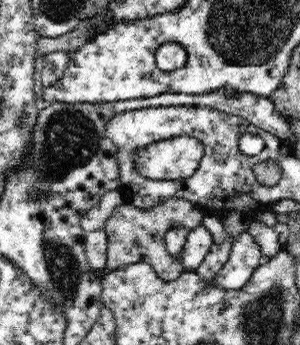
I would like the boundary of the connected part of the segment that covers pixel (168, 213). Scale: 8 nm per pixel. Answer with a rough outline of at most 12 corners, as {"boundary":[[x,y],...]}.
{"boundary":[[125,201],[106,221],[114,271],[150,264],[164,281],[182,275],[165,233],[202,223],[192,202],[148,209]]}

